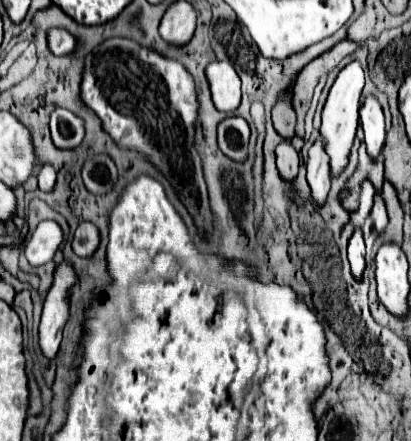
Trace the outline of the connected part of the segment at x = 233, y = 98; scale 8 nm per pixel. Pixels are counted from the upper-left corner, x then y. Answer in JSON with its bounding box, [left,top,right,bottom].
[206,60,242,112]

